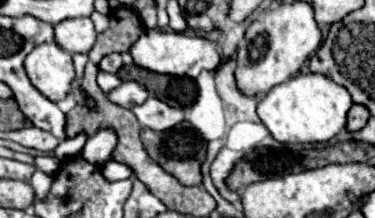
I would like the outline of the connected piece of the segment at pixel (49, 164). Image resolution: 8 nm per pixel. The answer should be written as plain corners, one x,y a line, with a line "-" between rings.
37,156
37,158
35,158
35,166
37,166
41,172
45,172
45,174
55,176
55,174
59,172
59,168
61,168
61,162
59,162
59,158
55,158
55,156

